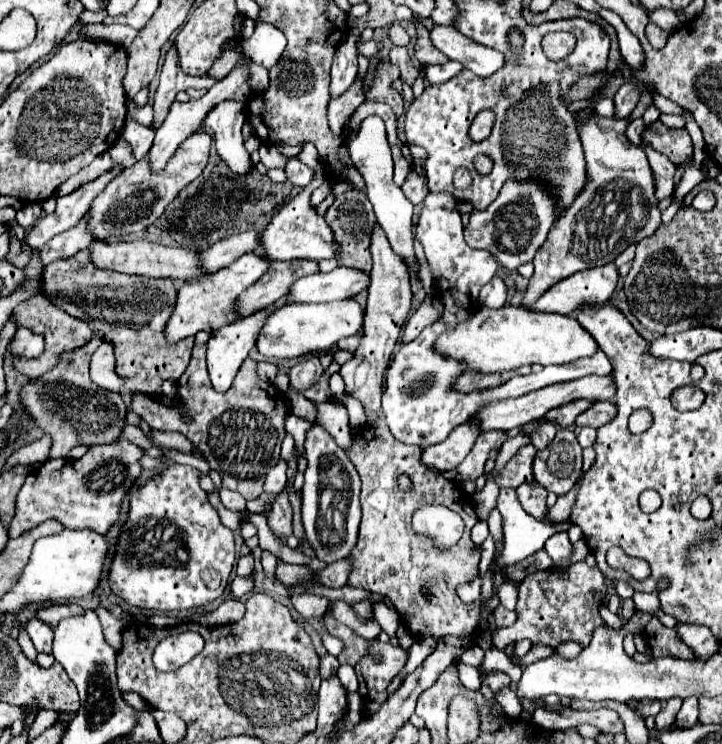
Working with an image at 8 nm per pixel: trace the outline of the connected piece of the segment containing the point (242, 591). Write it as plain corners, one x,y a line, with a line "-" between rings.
251,574
248,578
234,578
230,582
230,598
244,601
244,596
248,594
254,587
254,578

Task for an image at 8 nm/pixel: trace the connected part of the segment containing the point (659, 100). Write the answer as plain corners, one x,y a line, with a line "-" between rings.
656,94
654,96
654,104
658,106
658,110
660,112
668,112
668,114
680,114
680,116
684,116
684,108
682,106
676,106
674,102
670,102
670,100
666,100
664,96
660,96
660,94

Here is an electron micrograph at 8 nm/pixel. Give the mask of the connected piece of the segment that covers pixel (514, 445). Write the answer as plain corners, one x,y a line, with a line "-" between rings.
518,434
518,436
514,436
514,438
508,438
508,440
502,444
500,452
498,452
494,474
498,474
498,472
506,466
506,462
508,462
516,452
518,452
518,448
520,448
522,444
528,444
528,442
530,442
530,440
528,440
526,436
522,436
522,434

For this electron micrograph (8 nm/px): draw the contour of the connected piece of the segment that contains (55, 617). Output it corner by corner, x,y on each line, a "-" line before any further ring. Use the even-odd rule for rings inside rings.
74,604
74,606
50,606
50,608
42,608
38,612
38,618
42,622
46,622
48,626
58,626
62,618
70,618
70,616
82,616
84,608
80,604

